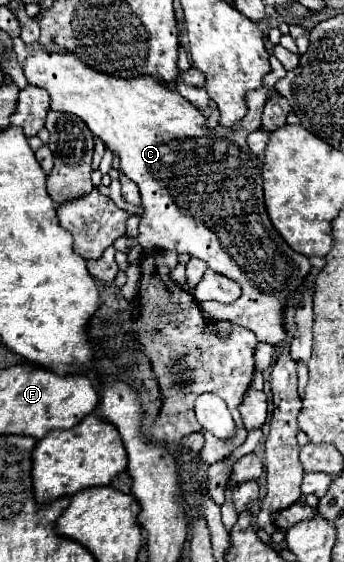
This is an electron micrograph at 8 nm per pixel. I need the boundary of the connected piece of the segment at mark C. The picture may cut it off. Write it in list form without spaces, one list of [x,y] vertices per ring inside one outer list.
[[[35,49],[35,51],[25,59],[25,63],[23,63],[23,73],[25,73],[29,85],[41,87],[41,89],[45,89],[45,91],[49,93],[49,97],[51,97],[51,109],[53,109],[53,111],[77,115],[77,117],[89,127],[89,131],[91,131],[93,135],[97,135],[113,155],[117,155],[119,165],[121,165],[121,173],[127,175],[131,181],[135,181],[135,183],[139,185],[141,205],[143,205],[143,209],[145,209],[145,215],[143,215],[143,219],[141,219],[141,223],[139,223],[139,245],[143,247],[145,253],[155,253],[155,251],[165,251],[165,249],[177,251],[177,253],[189,253],[189,255],[193,255],[193,257],[203,259],[213,271],[223,273],[223,275],[227,275],[229,279],[233,279],[233,281],[237,281],[237,283],[241,285],[243,295],[241,295],[235,303],[231,303],[231,305],[199,303],[199,307],[201,307],[201,311],[205,313],[205,317],[207,317],[209,321],[231,321],[231,323],[235,323],[235,325],[241,325],[241,327],[253,331],[255,337],[257,337],[261,343],[269,343],[269,345],[279,345],[279,343],[283,343],[285,337],[287,337],[287,335],[285,335],[285,329],[283,329],[283,325],[281,325],[283,307],[285,307],[285,303],[287,303],[287,297],[303,283],[305,275],[307,275],[309,269],[311,269],[311,263],[309,263],[309,259],[307,259],[305,255],[289,249],[287,243],[283,241],[283,237],[275,231],[273,223],[269,221],[269,215],[267,215],[267,209],[265,209],[265,203],[263,203],[263,179],[261,179],[261,165],[263,165],[263,163],[259,161],[257,155],[251,153],[251,149],[247,147],[247,141],[245,141],[247,135],[249,135],[251,131],[257,131],[259,125],[261,125],[261,113],[263,113],[263,105],[265,105],[265,101],[267,101],[267,87],[263,85],[259,91],[251,91],[251,93],[249,93],[249,97],[247,97],[249,113],[245,115],[245,119],[243,119],[241,123],[235,123],[231,129],[227,129],[227,127],[207,129],[207,127],[205,127],[205,117],[199,113],[197,107],[193,107],[193,105],[191,105],[187,99],[183,99],[177,91],[167,89],[165,85],[161,85],[159,81],[155,81],[155,79],[149,77],[149,75],[133,77],[133,79],[113,77],[113,75],[105,75],[105,73],[93,69],[93,67],[87,67],[87,65],[85,65],[81,59],[77,59],[73,53],[65,53],[65,55],[63,55],[63,53],[49,53],[49,51],[45,51],[45,49]]]

